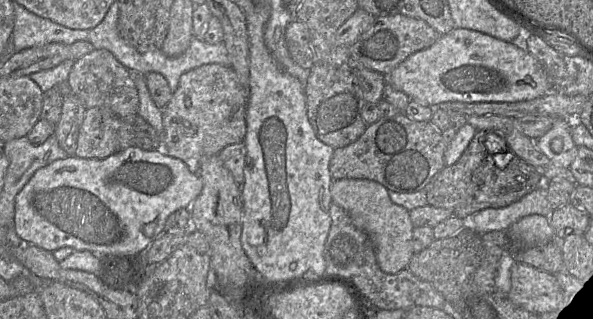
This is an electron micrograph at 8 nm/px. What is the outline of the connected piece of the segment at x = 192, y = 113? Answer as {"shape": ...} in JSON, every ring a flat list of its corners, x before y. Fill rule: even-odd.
{"shape":[[220,64,202,65,182,74,168,104,162,109,163,154,183,161,192,173,199,171,204,157,218,155,228,145,243,143,246,135,247,92,231,66]]}

